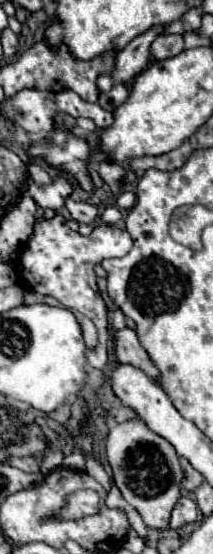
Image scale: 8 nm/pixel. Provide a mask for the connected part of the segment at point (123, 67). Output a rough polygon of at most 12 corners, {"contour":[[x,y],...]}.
{"contour":[[166,26],[150,28],[118,52],[116,68],[98,80],[100,90],[130,82],[150,62],[150,44]]}

